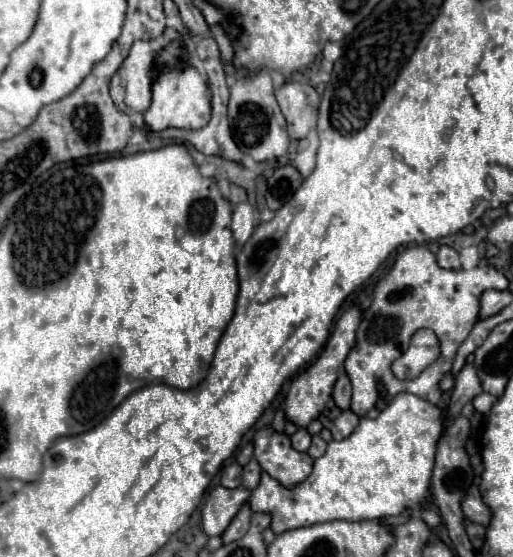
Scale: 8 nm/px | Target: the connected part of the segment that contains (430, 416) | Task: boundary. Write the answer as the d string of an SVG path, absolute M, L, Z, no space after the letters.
M398 393L392 403L376 417L368 419L362 417L358 427L352 431L350 437L342 441L330 441L326 453L314 461L314 469L298 487L286 489L276 479L261 473L260 485L252 491L248 505L252 513L270 513L272 515L272 531L284 533L298 527L308 527L324 521L366 521L366 519L380 519L390 515L400 515L406 509L426 509L434 507L430 495L430 477L436 457L438 441L444 433L444 415L438 405L432 405L426 399L420 399L412 393Z

